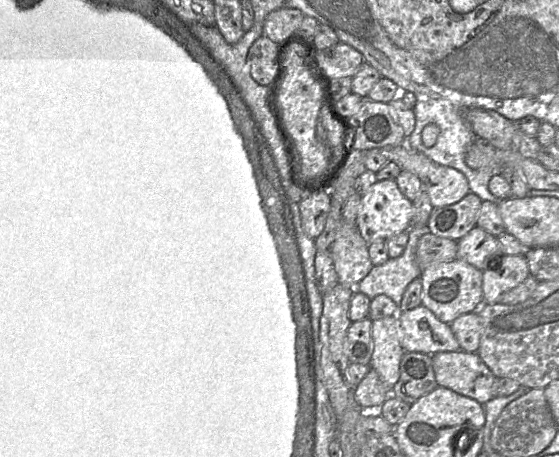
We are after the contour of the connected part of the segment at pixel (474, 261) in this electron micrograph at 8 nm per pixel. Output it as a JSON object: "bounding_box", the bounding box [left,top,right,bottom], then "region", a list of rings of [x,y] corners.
{"bounding_box":[457,226,503,271],"region":[[[477,226],[457,243],[457,259],[473,265],[480,271],[487,270],[490,266],[494,267],[497,258],[503,255],[497,237]]]}

